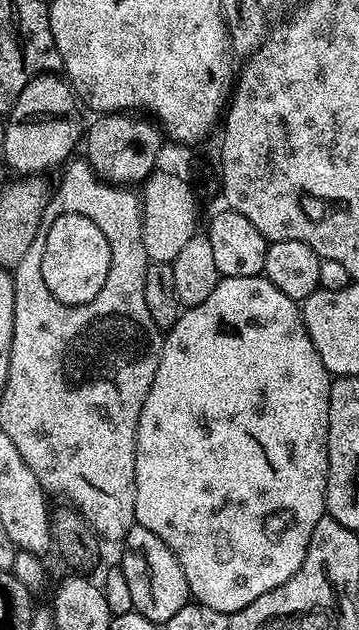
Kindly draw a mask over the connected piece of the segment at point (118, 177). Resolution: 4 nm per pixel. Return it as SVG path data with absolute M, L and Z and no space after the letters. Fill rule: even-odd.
M101 113L90 127L88 124L83 135L83 158L97 178L114 185L141 185L153 174L158 166L157 154L161 151L163 135L152 122L144 123L137 118L141 117L129 113Z

